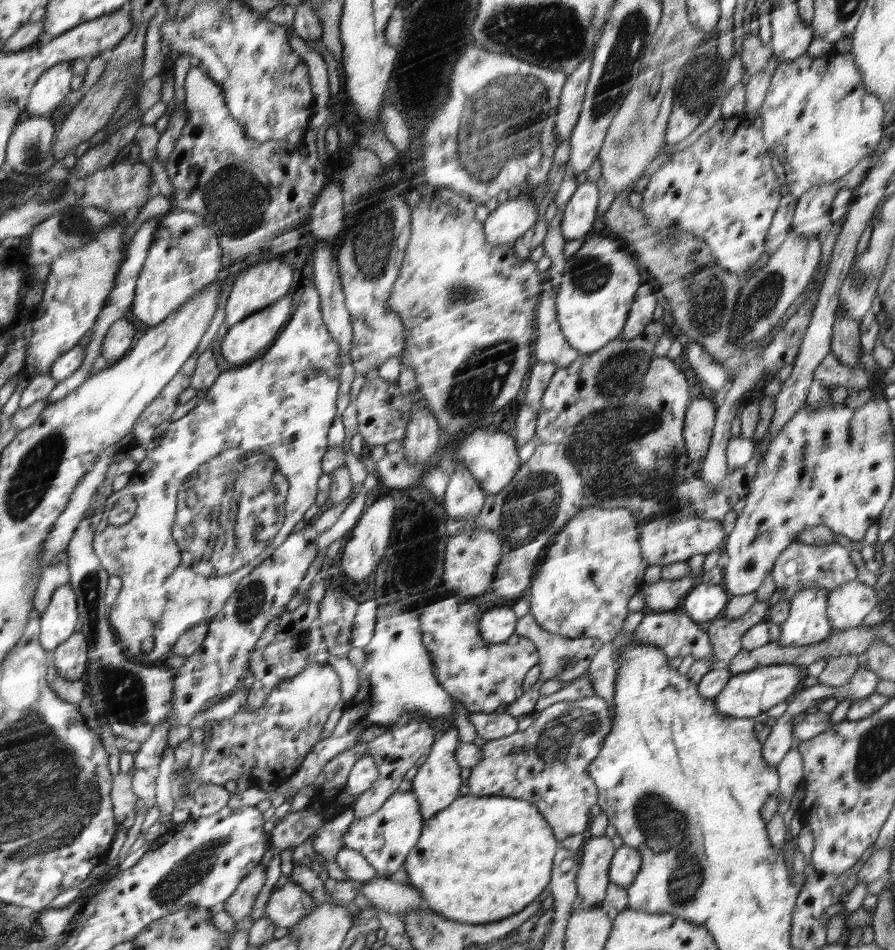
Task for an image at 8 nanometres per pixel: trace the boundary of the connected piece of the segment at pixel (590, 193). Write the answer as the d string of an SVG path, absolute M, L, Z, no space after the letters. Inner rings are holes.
M586 181L585 183L578 184L574 194L566 203L563 210L563 217L561 218L561 233L565 240L583 240L582 236L588 234L588 230L592 228L594 220L596 220L596 206L598 206L598 188L594 182Z

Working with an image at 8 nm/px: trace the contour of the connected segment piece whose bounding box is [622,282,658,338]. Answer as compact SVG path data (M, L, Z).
M646 282L640 286L627 324L623 328L623 338L636 338L653 321L652 314L658 302L655 296L656 289Z

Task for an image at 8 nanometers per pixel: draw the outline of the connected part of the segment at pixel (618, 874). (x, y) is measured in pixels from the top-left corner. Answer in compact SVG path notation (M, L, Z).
M622 845L616 848L615 856L611 860L610 882L623 889L628 888L639 874L640 851L631 846Z

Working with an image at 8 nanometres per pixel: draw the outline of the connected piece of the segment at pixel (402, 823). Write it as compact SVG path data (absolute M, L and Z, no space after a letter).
M396 791L368 818L355 818L348 831L342 836L344 847L359 852L373 865L378 877L388 877L394 870L400 870L406 856L409 856L422 830L422 811L417 796L411 791Z

